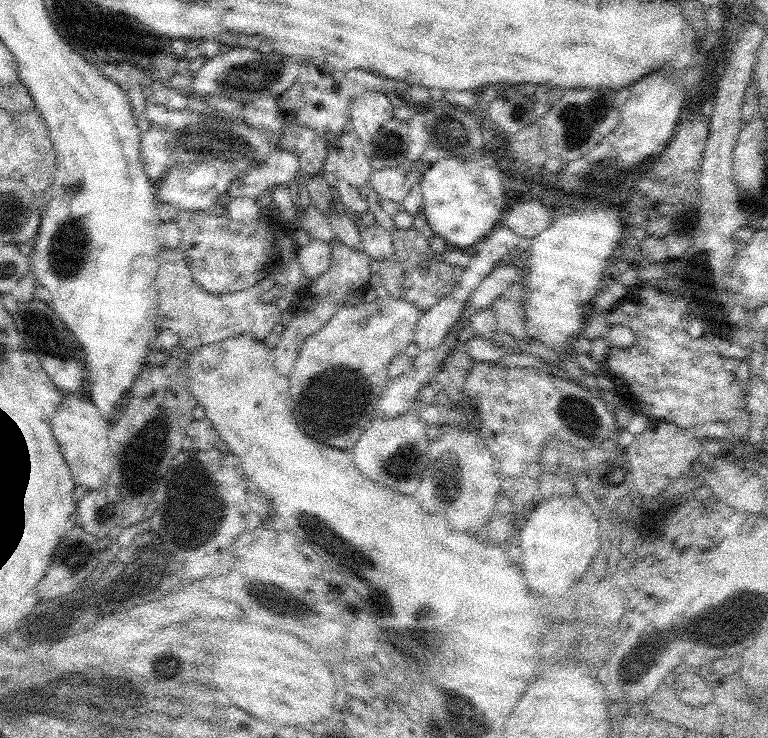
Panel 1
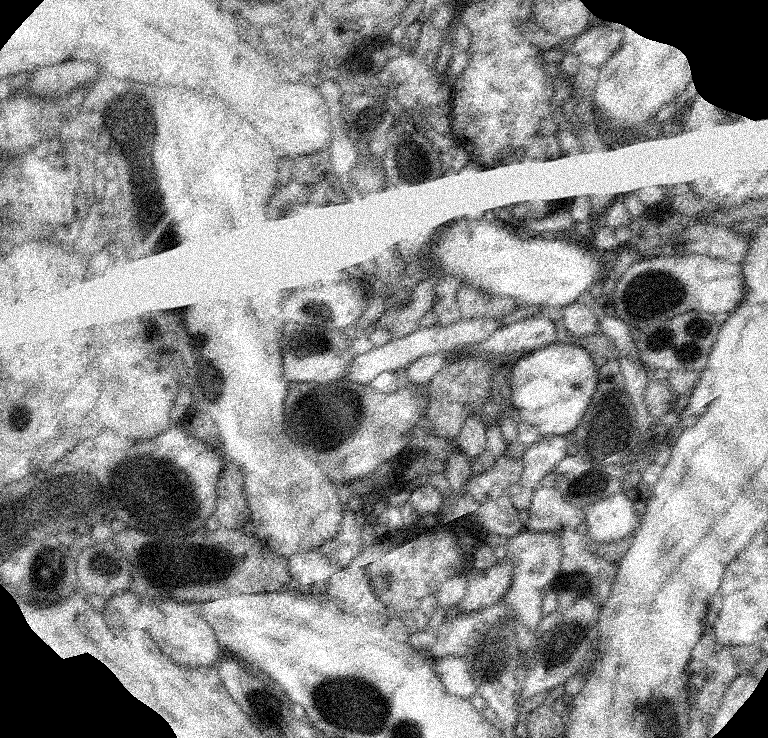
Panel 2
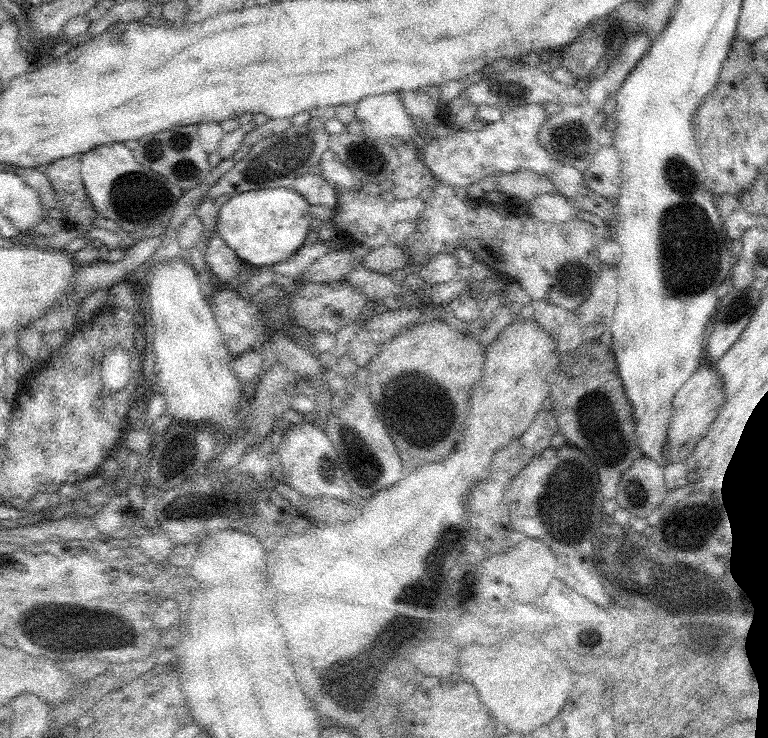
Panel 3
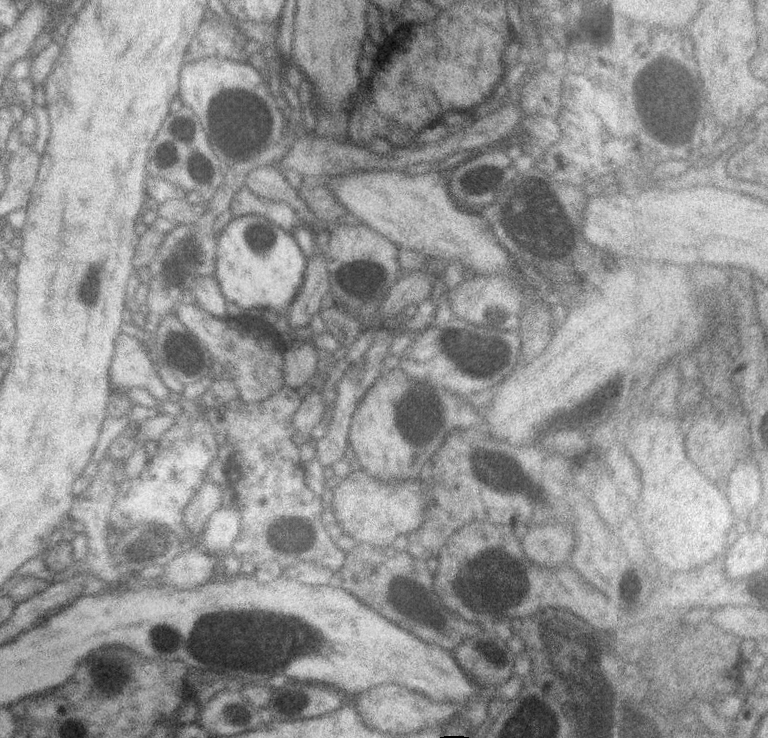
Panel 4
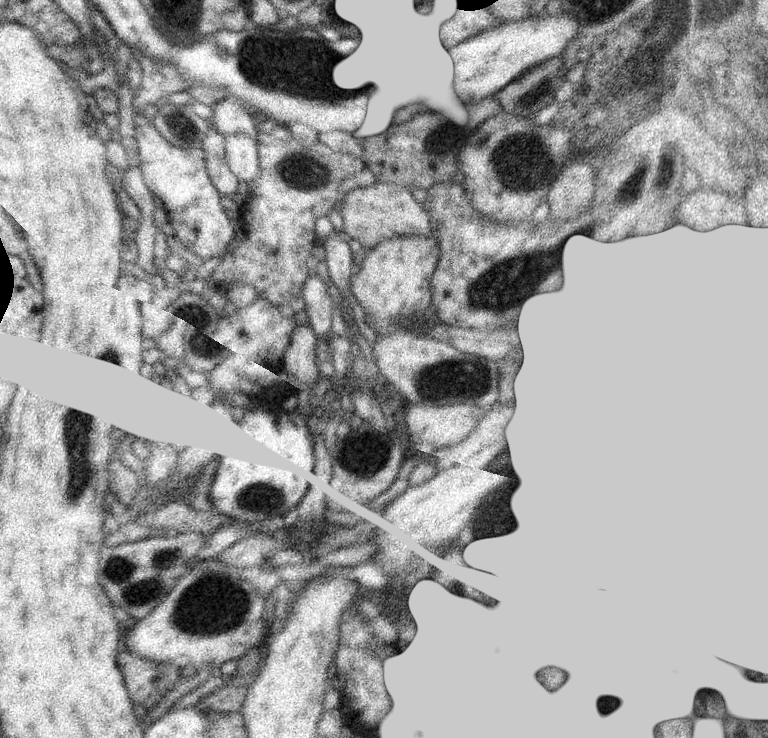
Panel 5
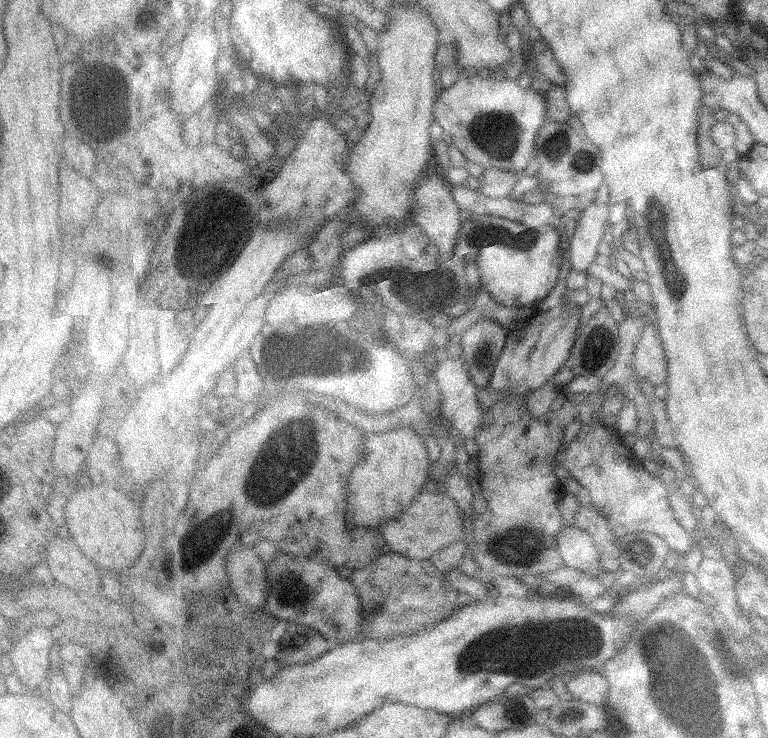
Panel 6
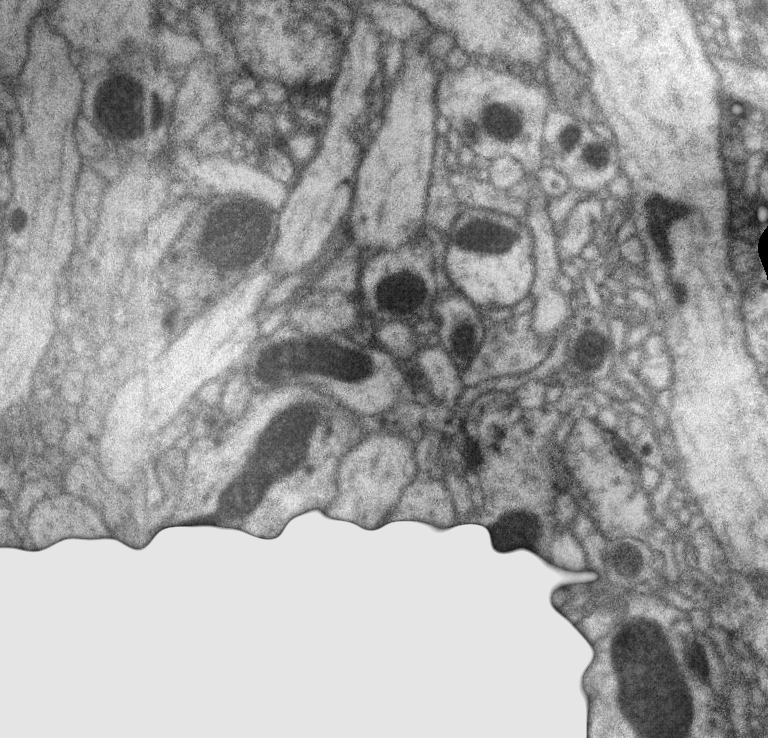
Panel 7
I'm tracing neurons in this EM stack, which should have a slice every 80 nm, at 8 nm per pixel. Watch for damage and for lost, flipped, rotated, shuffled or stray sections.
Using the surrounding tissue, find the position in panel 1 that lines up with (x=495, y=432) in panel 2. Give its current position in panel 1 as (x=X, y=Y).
(x=403, y=236)

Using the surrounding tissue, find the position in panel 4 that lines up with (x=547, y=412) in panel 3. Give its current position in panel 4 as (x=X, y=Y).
(x=406, y=547)

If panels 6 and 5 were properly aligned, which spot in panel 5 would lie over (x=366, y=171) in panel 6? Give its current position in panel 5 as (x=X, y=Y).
(x=362, y=575)

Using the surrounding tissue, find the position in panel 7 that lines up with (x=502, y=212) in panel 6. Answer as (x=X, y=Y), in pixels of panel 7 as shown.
(x=503, y=205)

